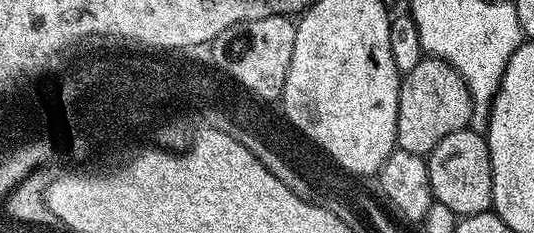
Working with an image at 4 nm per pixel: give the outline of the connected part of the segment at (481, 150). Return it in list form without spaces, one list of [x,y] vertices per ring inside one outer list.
[[[464,129],[449,133],[449,137],[441,137],[426,160],[434,202],[445,205],[456,217],[492,210],[493,173],[489,149],[486,138],[478,130]]]

